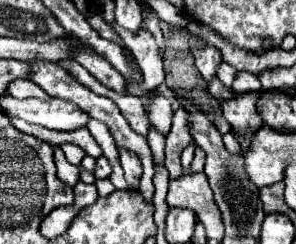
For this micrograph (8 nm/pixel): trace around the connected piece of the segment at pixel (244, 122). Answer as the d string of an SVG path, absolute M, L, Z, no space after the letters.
M249 92L249 94L241 94L233 100L223 102L223 118L229 120L235 132L245 134L245 132L255 132L261 128L261 118L255 108L257 98L259 98L257 92L255 94Z

